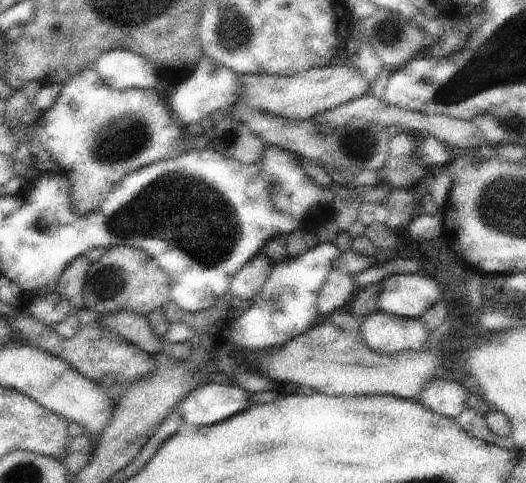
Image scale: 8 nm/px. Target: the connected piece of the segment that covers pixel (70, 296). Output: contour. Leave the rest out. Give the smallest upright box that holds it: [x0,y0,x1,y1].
[56,255,92,309]

